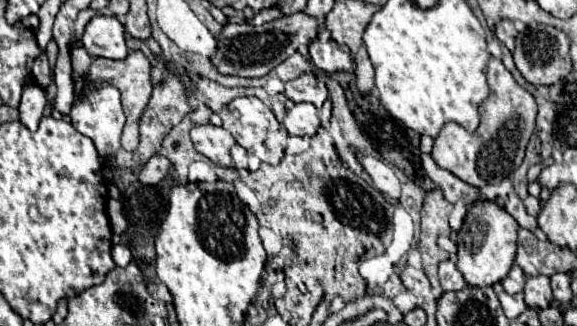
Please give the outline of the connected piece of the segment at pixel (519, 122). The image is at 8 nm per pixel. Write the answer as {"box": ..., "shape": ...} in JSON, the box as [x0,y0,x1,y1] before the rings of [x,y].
{"box":[431,58,537,188],"shape":[[[491,58],[487,64],[489,96],[481,108],[481,124],[475,132],[463,130],[459,124],[445,124],[435,138],[431,158],[463,182],[483,188],[511,176],[525,158],[525,148],[535,132],[537,104],[535,98],[515,82],[501,60]]]}

